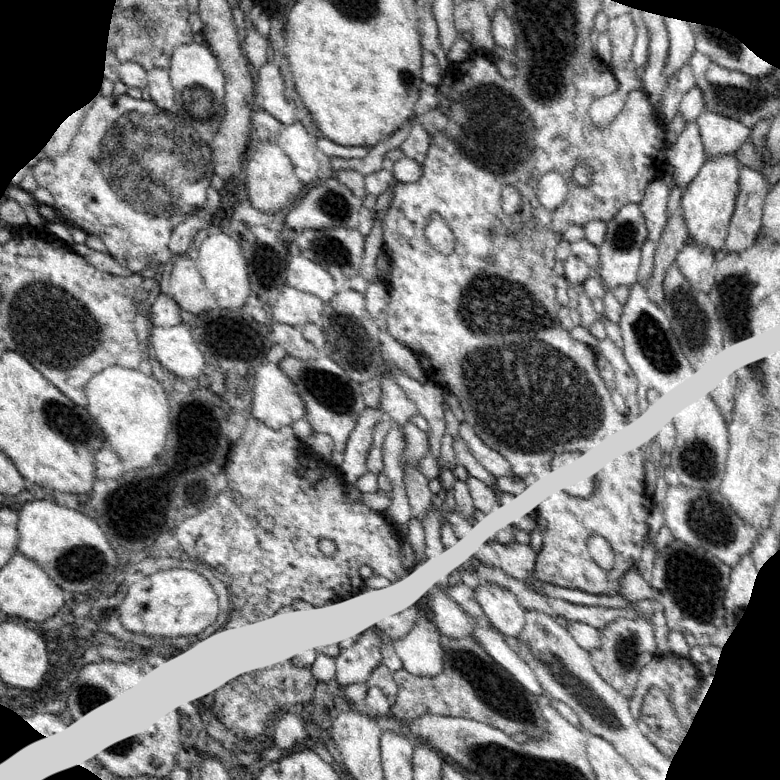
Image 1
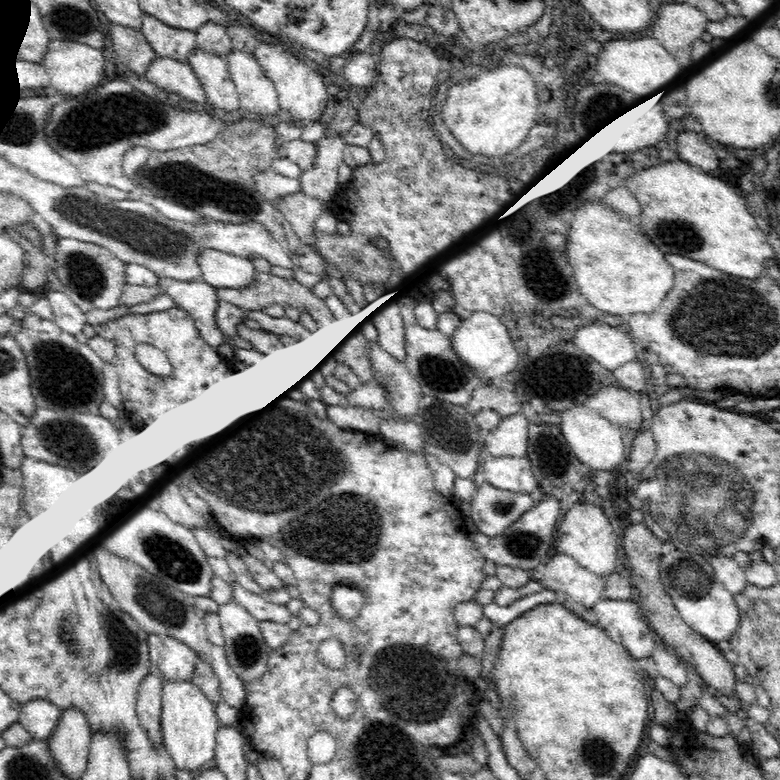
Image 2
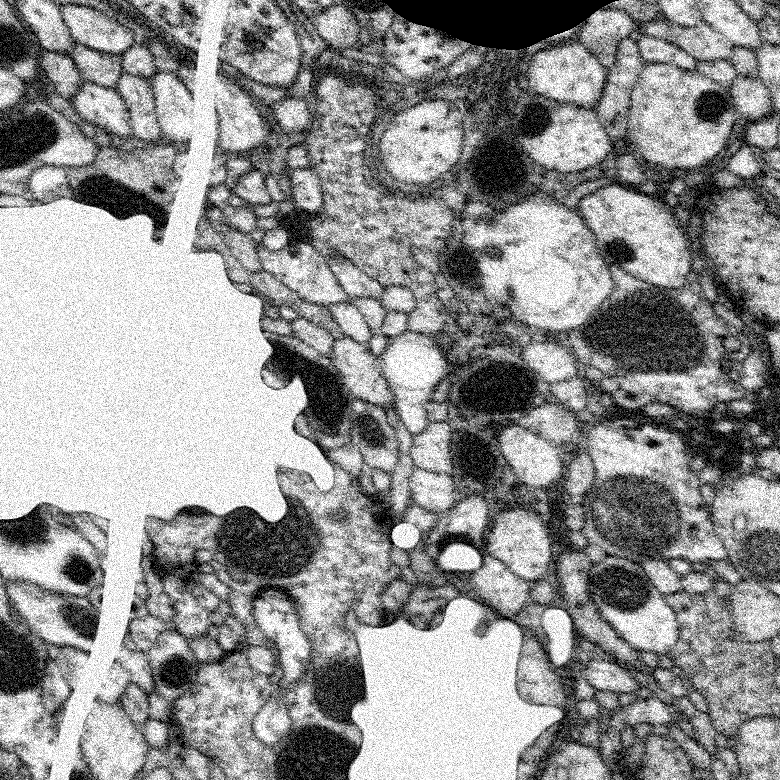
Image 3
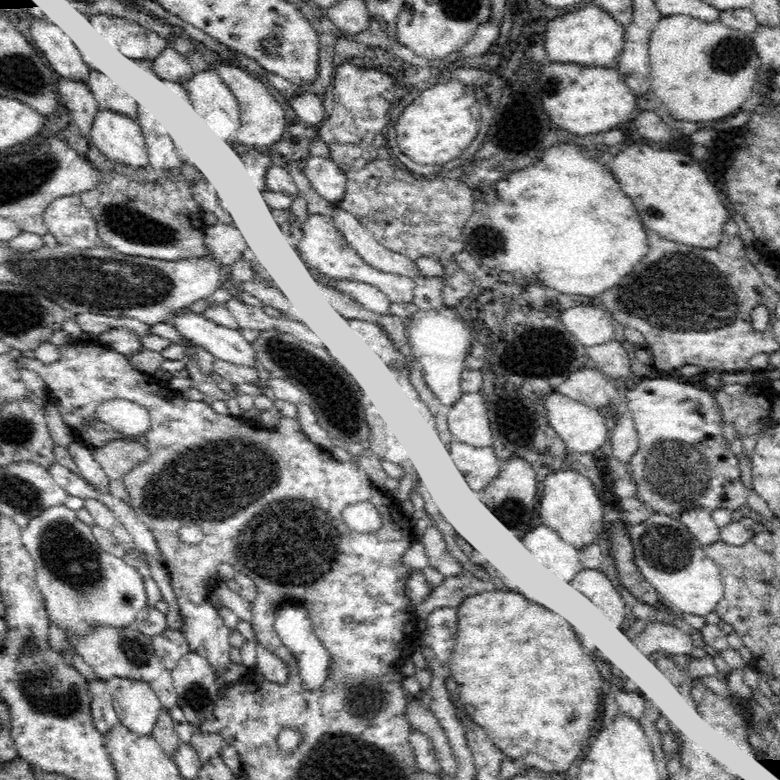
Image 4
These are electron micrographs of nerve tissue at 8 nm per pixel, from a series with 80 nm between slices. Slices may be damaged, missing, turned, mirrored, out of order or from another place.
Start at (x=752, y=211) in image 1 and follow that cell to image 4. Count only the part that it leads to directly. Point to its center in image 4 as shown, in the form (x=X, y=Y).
(x=104, y=717)

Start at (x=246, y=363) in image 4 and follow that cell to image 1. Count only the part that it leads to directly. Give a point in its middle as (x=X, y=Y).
(x=501, y=605)

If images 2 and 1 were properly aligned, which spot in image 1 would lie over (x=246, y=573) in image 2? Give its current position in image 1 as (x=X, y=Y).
(x=596, y=302)

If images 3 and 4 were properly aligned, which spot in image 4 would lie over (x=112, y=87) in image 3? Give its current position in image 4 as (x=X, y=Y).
(x=123, y=107)

